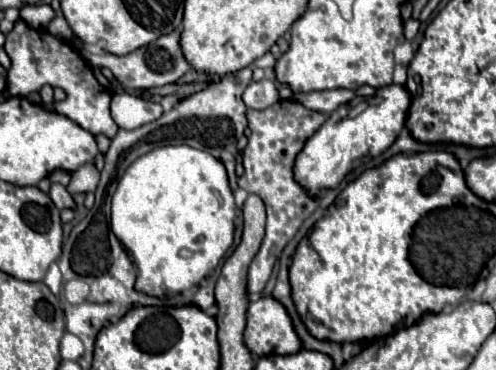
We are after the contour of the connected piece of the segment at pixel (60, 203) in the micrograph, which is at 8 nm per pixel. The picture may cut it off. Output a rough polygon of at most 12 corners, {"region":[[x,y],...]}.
{"region":[[51,184],[49,196],[59,210],[75,208],[75,200],[61,184]]}

